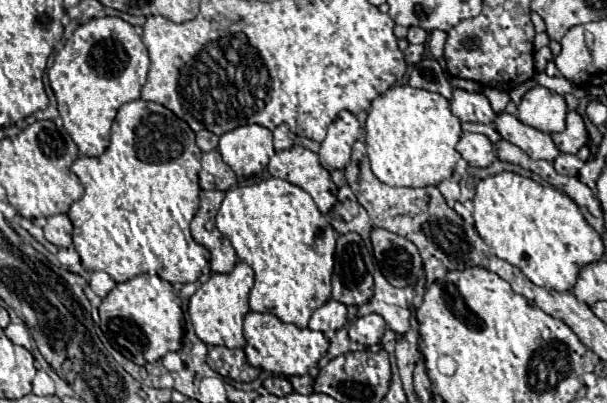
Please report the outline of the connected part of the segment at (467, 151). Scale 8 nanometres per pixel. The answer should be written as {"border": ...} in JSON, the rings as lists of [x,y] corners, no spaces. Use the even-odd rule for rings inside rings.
{"border":[[[463,133],[457,143],[457,151],[473,167],[489,167],[491,161],[495,159],[493,143],[489,141],[487,135],[479,133]]]}

